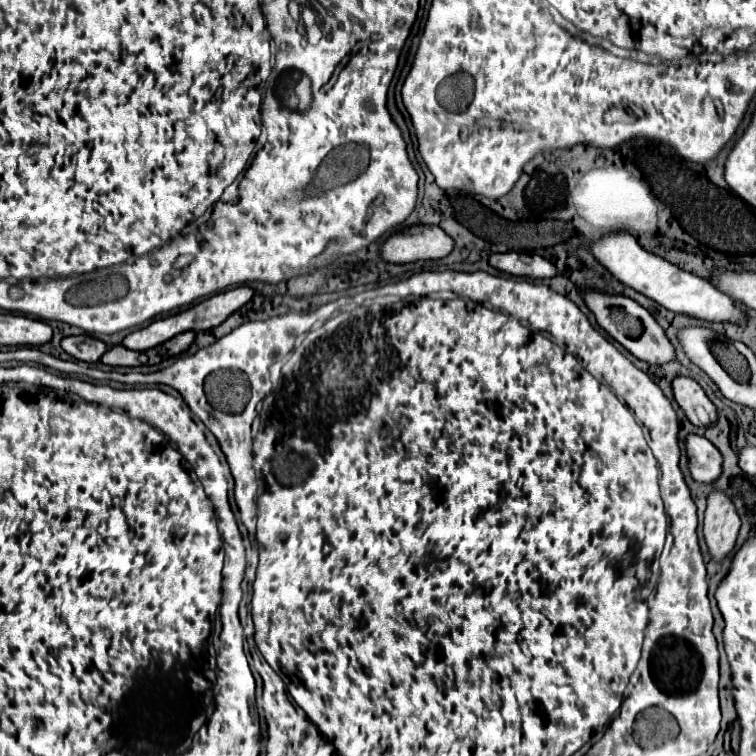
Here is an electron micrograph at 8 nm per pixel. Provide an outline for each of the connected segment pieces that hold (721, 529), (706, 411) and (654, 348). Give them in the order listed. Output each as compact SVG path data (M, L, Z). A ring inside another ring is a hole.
M712 491L704 517L704 539L714 561L722 561L736 545L740 517L734 503L722 493Z
M676 377L672 383L672 389L678 405L684 409L686 417L696 427L708 427L716 423L716 417L718 417L716 405L708 399L704 389L694 379Z
M588 291L584 293L584 301L588 309L596 315L596 323L622 347L626 347L636 359L646 361L650 365L666 365L670 361L676 361L674 345L666 337L664 329L656 323L656 319L640 307L636 301L624 297L624 295L606 295L600 291Z

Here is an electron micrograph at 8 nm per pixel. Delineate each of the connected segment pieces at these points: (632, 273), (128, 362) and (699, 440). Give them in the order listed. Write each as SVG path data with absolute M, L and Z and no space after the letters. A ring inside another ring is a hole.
M614 233L614 235L606 235L600 241L590 245L594 257L624 285L636 289L638 293L650 297L652 301L656 301L658 305L674 311L674 313L682 313L694 319L702 319L702 321L714 321L714 323L734 323L734 325L746 325L748 315L736 307L736 303L726 295L720 293L710 281L682 271L676 265L668 263L666 259L642 249L638 245L638 241L628 235L628 233Z
M116 345L110 347L100 361L112 367L140 367L148 363L148 355L144 351L130 351L124 345Z
M688 435L686 439L688 467L698 483L714 483L722 473L722 453L700 435Z

